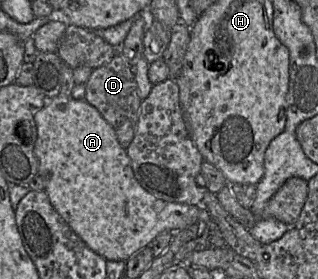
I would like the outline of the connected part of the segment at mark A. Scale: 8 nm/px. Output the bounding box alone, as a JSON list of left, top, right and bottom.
[34,94,202,262]

